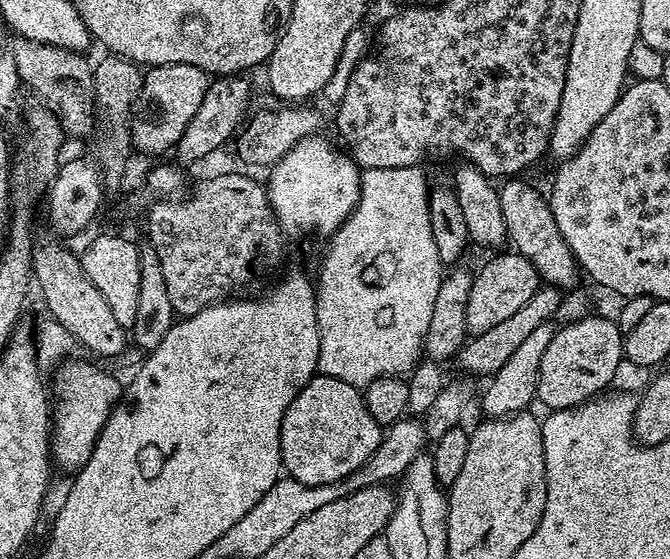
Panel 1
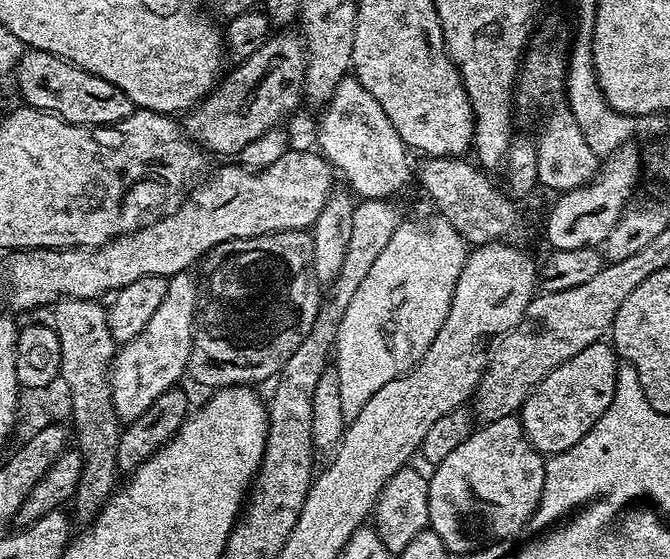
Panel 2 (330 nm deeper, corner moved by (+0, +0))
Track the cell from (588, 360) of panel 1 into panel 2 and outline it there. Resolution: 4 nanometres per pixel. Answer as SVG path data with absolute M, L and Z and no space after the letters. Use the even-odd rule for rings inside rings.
M601 342L586 346L562 366L558 366L528 395L518 415L528 441L542 454L570 450L606 414L614 398L618 357L611 343Z

